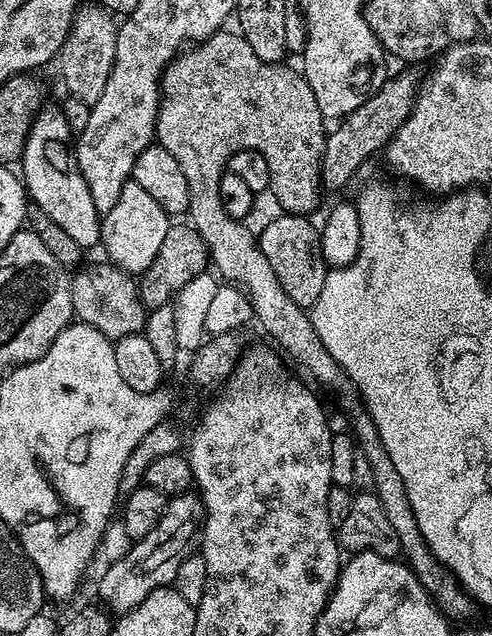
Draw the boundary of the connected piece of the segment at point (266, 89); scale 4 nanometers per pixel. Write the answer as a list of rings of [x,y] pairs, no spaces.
[[[239,32],[225,33],[215,33],[182,49],[165,67],[159,83],[156,145],[167,148],[167,152],[175,156],[179,168],[183,168],[183,176],[187,176],[187,218],[203,240],[210,263],[218,270],[216,273],[246,292],[253,306],[255,322],[319,385],[337,390],[346,416],[353,421],[351,433],[359,443],[360,453],[367,464],[371,464],[375,493],[383,504],[383,512],[387,512],[387,520],[391,520],[391,528],[395,528],[395,536],[399,536],[401,554],[409,569],[446,618],[465,618],[475,608],[475,602],[452,577],[443,573],[441,563],[421,538],[403,480],[399,480],[399,472],[395,472],[387,448],[383,448],[375,420],[365,409],[357,387],[335,356],[323,348],[306,307],[295,304],[284,292],[263,254],[258,237],[223,209],[219,180],[234,150],[258,150],[259,153],[265,150],[263,154],[269,154],[269,158],[289,158],[289,170],[309,170],[309,178],[313,178],[313,166],[321,166],[317,154],[323,156],[327,137],[327,119],[319,112],[315,92],[311,92],[311,84],[307,84],[304,73],[281,62],[259,60],[251,44],[247,44]]]

